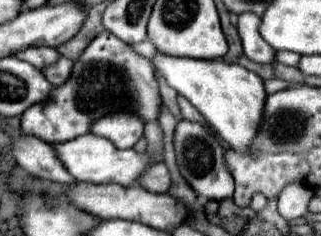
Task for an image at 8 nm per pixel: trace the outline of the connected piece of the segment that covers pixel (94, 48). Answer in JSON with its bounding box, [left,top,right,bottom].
[21,31,161,143]

